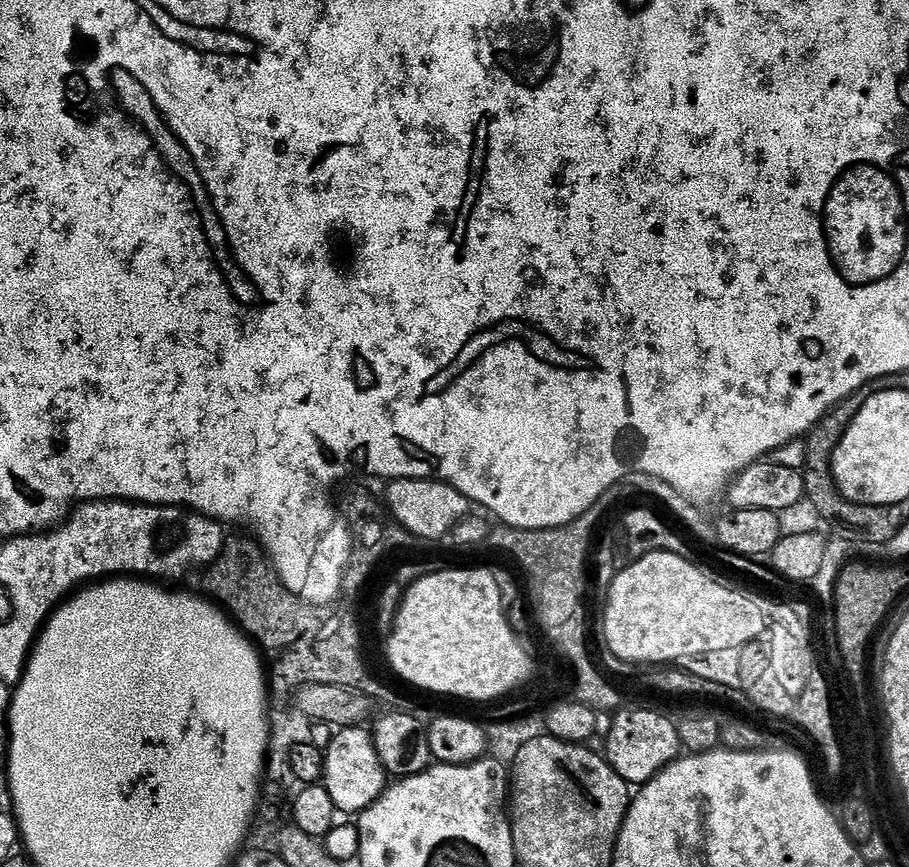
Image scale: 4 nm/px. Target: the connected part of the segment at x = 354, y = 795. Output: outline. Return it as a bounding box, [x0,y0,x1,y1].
[322,727,386,814]

